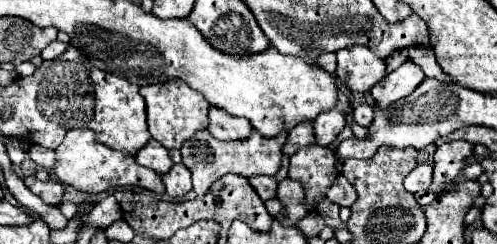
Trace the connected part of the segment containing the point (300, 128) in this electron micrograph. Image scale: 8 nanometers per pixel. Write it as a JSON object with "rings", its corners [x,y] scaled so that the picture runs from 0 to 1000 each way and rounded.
{"rings":[[[606,504],[606,512],[598,512],[598,520],[577,553],[577,578],[573,578],[573,594],[569,594],[569,627],[586,643],[586,635],[598,627],[606,602],[630,594],[630,586],[634,586],[630,512],[626,512],[626,504]]]}

